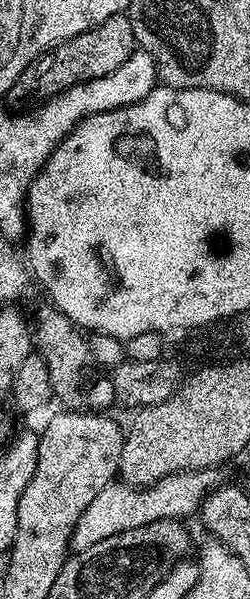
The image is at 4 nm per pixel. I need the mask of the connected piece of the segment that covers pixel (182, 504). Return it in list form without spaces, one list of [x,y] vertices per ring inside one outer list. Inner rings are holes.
[[[218,468],[181,470],[178,474],[169,474],[151,486],[141,488],[129,486],[121,480],[109,482],[107,486],[100,488],[92,504],[84,508],[74,529],[74,535],[70,537],[71,551],[92,548],[92,544],[100,544],[100,540],[108,540],[108,536],[116,536],[120,532],[152,524],[161,518],[186,520],[189,514],[197,515],[207,495],[216,490],[223,481],[221,472]]]

